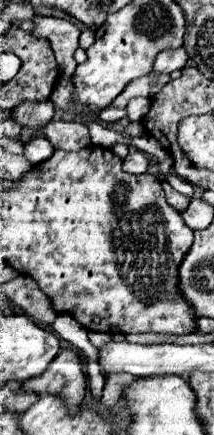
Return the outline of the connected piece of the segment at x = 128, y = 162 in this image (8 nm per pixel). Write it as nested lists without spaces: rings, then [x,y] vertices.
[[[140,150],[130,152],[124,158],[124,170],[128,174],[146,174],[148,172],[148,160],[146,160],[146,156]]]

